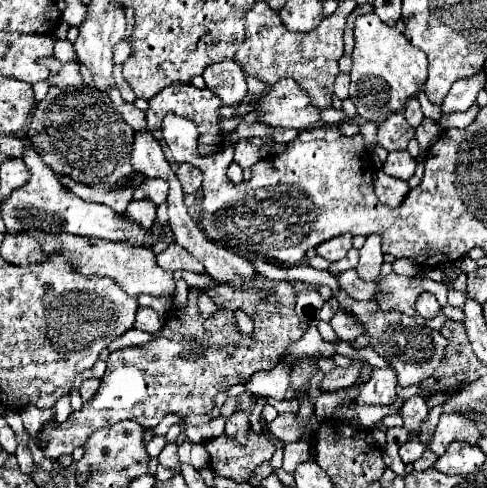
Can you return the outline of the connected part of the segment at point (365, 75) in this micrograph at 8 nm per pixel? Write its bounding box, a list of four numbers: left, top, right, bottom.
[350,13,428,125]

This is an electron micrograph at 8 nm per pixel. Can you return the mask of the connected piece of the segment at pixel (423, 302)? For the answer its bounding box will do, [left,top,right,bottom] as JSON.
[416,293,442,319]

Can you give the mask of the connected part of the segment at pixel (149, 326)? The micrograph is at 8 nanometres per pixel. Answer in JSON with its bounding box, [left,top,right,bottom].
[134,309,162,333]

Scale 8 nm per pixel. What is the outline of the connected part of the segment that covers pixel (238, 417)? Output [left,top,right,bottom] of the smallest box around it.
[224,395,252,445]

